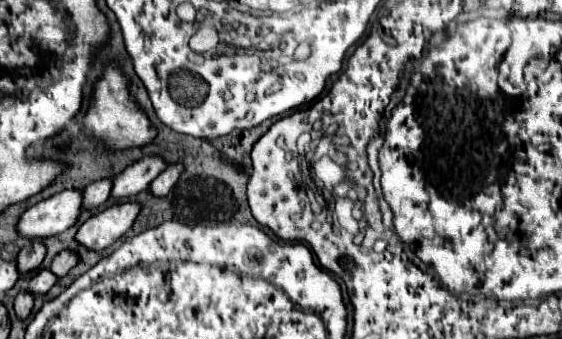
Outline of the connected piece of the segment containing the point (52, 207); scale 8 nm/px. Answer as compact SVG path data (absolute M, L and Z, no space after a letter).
M63 190L27 208L19 218L19 232L27 238L47 238L75 226L83 214L83 190Z

